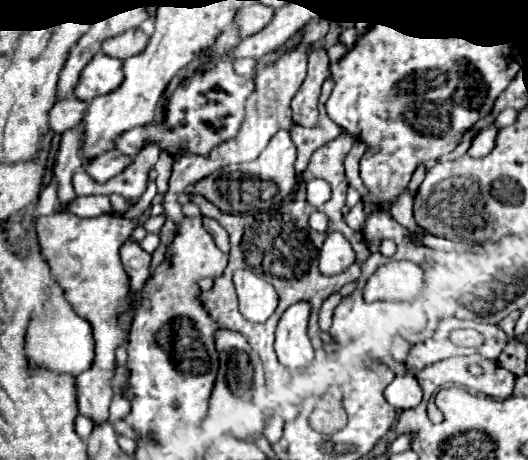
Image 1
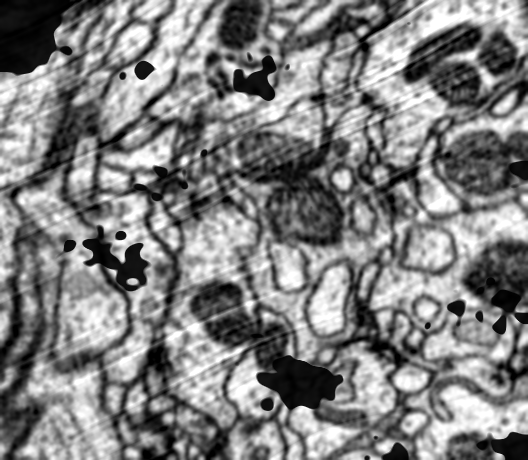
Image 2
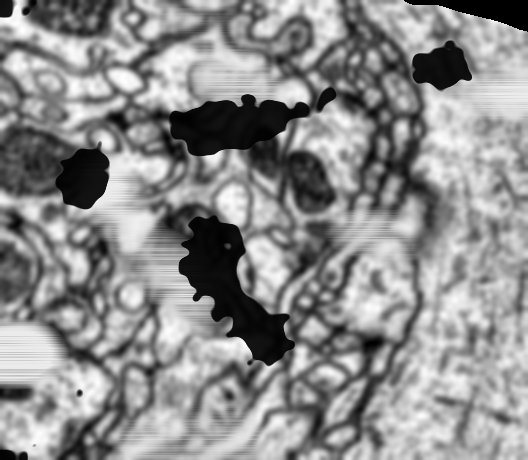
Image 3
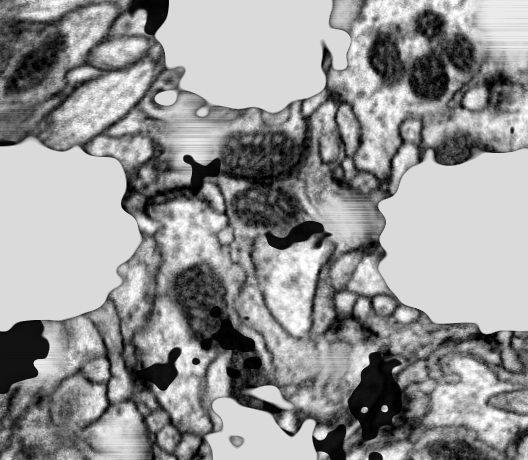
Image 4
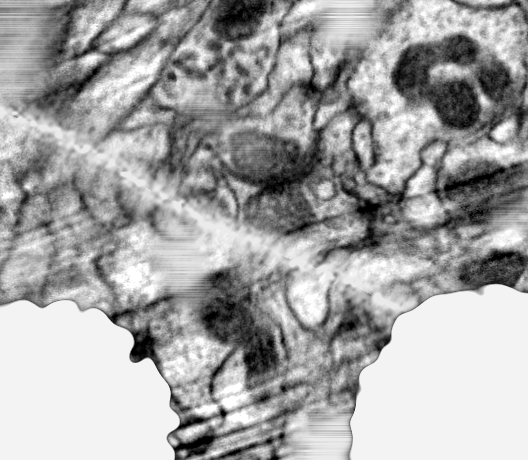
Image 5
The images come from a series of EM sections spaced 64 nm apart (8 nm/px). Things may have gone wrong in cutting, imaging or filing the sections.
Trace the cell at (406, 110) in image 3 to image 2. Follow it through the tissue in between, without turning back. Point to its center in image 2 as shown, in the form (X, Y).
(138, 398)

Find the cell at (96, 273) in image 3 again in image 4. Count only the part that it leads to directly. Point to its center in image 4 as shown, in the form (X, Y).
(365, 183)

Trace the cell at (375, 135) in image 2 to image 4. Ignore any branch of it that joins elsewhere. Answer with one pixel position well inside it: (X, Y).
(351, 133)

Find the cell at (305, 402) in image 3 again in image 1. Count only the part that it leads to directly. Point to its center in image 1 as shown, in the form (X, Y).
(208, 108)

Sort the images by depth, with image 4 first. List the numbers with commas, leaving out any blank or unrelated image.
4, 5, 2, 1, 3

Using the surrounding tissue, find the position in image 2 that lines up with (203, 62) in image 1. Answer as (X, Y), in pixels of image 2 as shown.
(224, 20)

